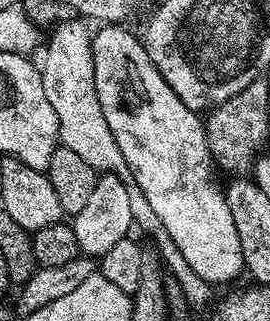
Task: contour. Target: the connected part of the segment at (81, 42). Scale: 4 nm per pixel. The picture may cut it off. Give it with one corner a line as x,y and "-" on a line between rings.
83,20
59,22
46,49
44,63
41,64
41,75
43,77
43,88
46,97
49,98
50,105
58,115
59,121
59,142
84,158
89,162
99,174
110,174
118,177
126,185
126,193
129,194
130,215
133,226
152,237
171,278
178,281
179,287
183,291
191,290
190,283
196,287
202,285
201,278
194,273
190,265
186,265
186,257
178,250
178,245
171,240
170,233
166,230
166,225
162,225
162,220
158,213
151,208
150,201
146,201
146,195
134,181
133,174
130,173
126,159
122,151
118,148
118,143
114,140
113,131
106,124
106,117
102,114
102,107
98,102
97,89
94,84
94,65
92,51
92,33
82,23

